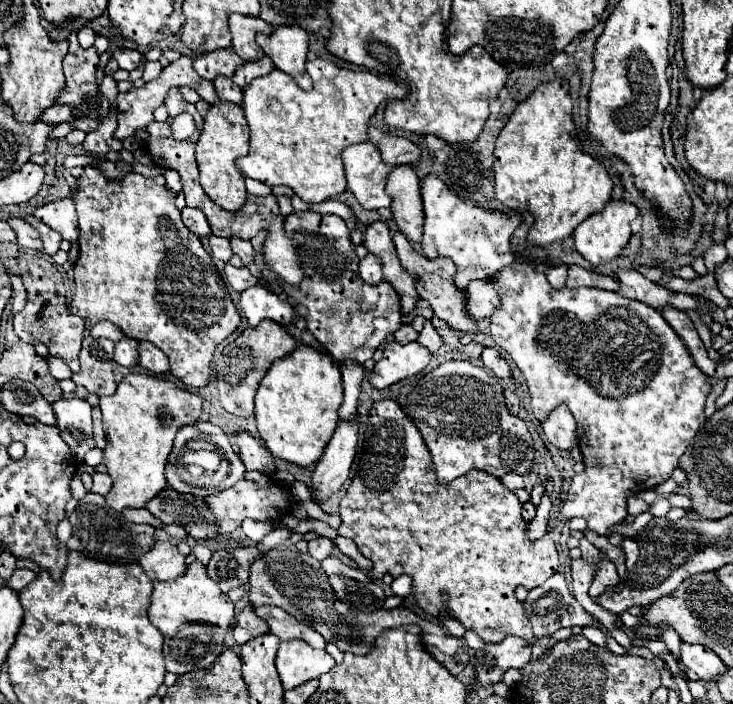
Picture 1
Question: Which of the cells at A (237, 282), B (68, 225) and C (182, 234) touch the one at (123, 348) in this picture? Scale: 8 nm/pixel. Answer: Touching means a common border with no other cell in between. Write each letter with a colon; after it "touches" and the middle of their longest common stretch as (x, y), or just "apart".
A: apart
B: apart
C: touches (131, 338)

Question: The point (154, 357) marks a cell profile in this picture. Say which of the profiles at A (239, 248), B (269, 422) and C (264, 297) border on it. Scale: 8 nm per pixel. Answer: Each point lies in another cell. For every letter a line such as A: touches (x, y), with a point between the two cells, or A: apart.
A: apart
B: apart
C: apart

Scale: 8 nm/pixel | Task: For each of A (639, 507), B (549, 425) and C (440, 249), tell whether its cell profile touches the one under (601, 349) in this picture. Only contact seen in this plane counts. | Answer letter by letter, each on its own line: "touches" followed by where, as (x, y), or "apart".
A: touches (628, 500)
B: touches (570, 413)
C: touches (502, 268)

